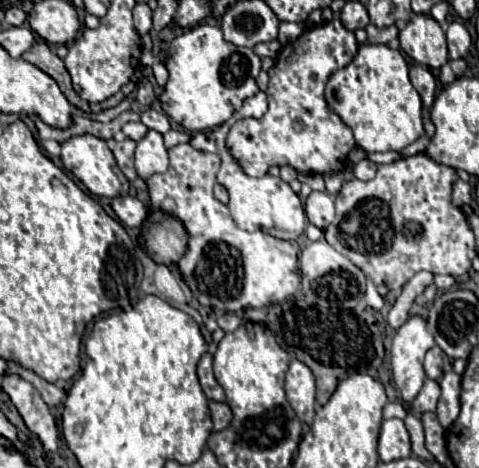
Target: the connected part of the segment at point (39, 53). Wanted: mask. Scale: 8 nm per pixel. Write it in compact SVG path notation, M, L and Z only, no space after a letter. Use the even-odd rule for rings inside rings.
M36 42L28 52L22 54L22 58L28 60L28 62L32 62L34 66L38 66L38 68L40 68L42 72L46 72L48 76L52 76L52 78L58 82L60 90L64 92L64 96L68 98L70 104L74 104L74 106L80 108L82 112L90 112L88 102L82 100L82 98L74 92L72 82L70 82L70 74L68 74L68 70L66 70L64 62L50 50L50 46L48 46L46 42Z

